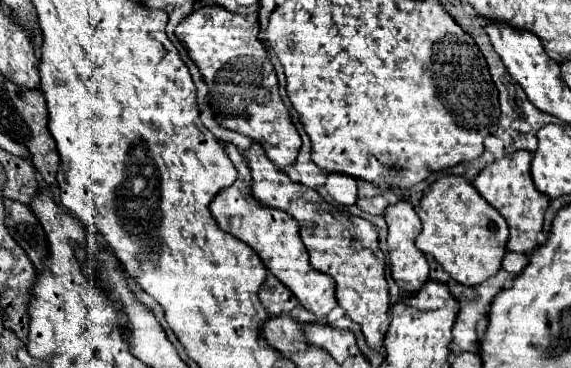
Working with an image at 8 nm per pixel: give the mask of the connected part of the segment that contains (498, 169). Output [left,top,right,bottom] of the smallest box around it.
[472,151,550,255]

